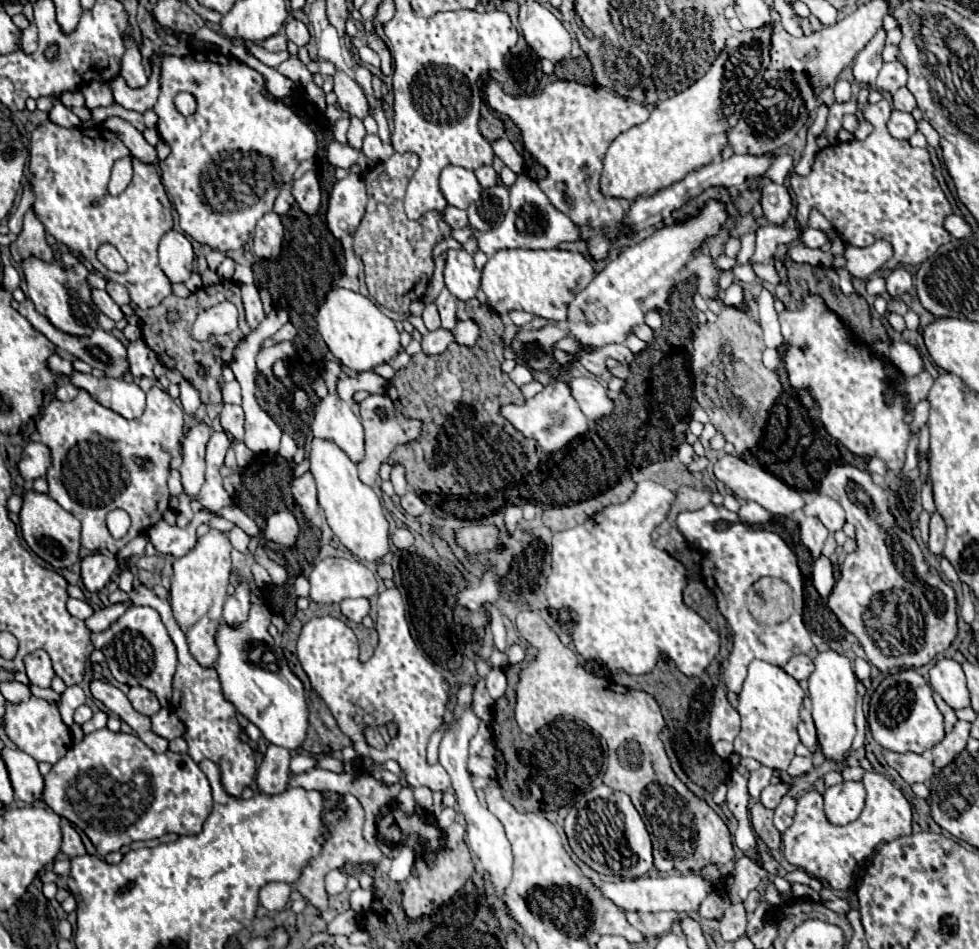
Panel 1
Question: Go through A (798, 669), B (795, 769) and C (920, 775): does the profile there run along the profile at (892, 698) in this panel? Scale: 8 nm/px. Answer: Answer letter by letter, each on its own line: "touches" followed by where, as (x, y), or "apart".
A: apart
B: apart
C: touches (904, 753)

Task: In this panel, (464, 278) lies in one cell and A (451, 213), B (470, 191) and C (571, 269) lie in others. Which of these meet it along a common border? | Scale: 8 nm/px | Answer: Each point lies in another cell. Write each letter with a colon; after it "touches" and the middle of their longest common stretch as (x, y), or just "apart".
A: apart
B: apart
C: touches (480, 282)

